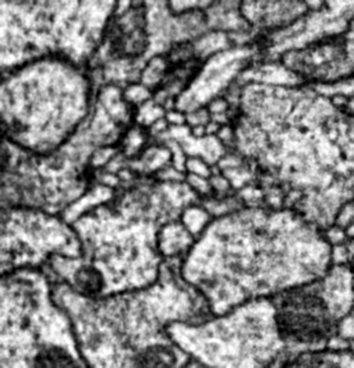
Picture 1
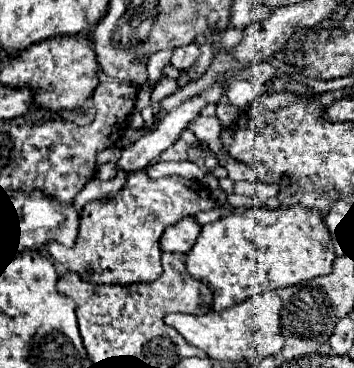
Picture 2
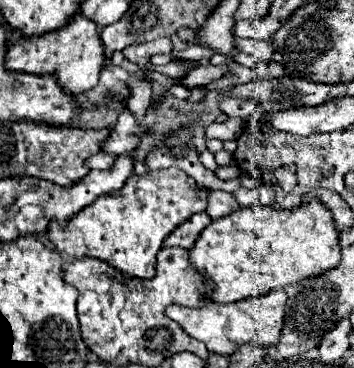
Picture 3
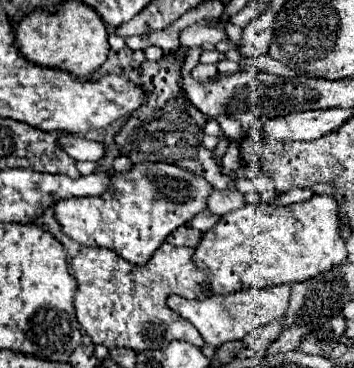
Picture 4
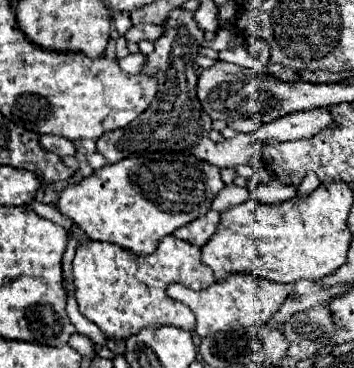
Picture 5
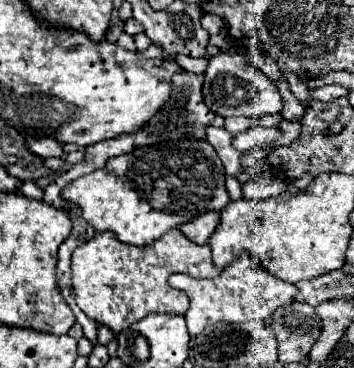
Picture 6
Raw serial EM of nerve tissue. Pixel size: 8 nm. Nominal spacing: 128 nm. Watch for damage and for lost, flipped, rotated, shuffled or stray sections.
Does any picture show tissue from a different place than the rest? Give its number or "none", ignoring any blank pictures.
none

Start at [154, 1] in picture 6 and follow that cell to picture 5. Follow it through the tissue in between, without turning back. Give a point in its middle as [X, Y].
[155, 13]

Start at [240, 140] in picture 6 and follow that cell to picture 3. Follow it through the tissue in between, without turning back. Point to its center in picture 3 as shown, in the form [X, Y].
[338, 115]

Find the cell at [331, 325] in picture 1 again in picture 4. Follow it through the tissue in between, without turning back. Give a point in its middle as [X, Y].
[323, 297]

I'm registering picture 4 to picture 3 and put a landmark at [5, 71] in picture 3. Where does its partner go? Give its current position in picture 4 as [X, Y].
[5, 71]

